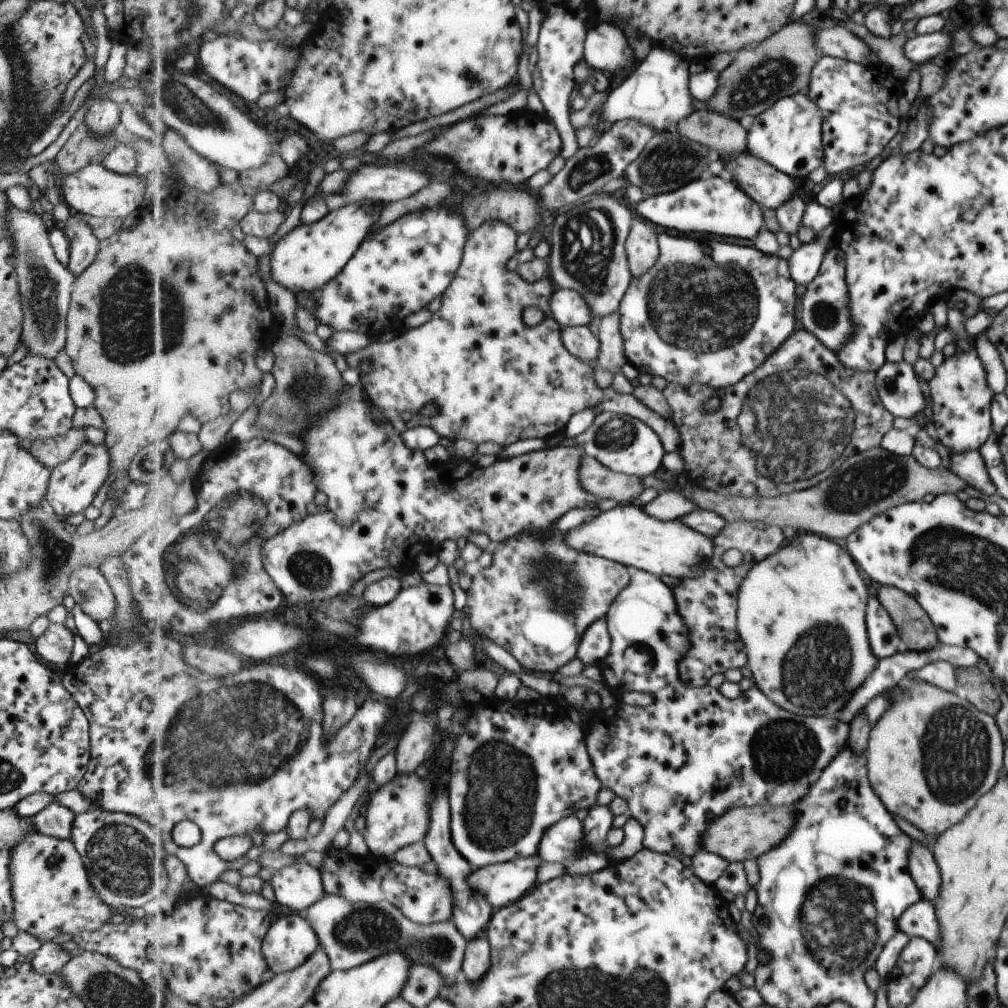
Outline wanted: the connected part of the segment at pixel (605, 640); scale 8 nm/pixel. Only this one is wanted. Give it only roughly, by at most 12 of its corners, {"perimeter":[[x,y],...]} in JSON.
{"perimeter":[[606,618],[581,639],[577,657],[585,666],[605,663],[612,649]]}

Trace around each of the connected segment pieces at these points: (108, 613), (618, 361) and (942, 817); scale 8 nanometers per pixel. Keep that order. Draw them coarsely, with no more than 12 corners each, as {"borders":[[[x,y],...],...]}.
{"borders":[[[97,566],[75,569],[68,595],[96,623],[116,602]],[[621,313],[600,320],[601,368],[615,372],[629,362]],[[905,678],[863,755],[932,840],[995,784],[993,718]]]}

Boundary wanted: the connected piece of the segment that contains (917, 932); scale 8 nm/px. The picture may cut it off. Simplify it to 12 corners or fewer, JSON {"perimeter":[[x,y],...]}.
{"perimeter":[[921,897],[900,915],[899,930],[936,950],[941,930]]}

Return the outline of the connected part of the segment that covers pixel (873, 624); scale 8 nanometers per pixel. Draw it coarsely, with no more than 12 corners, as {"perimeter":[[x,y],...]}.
{"perimeter":[[869,596],[869,644],[880,661],[902,648],[900,631]]}

